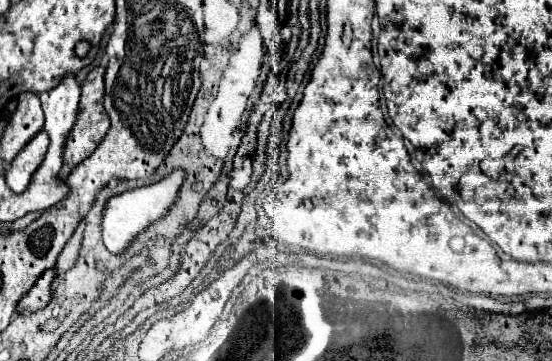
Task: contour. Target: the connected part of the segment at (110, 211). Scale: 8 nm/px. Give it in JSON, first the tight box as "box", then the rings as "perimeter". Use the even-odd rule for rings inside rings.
{"box":[103,171,185,253],"perimeter":[[[173,171],[169,177],[165,177],[159,183],[153,183],[149,187],[139,187],[133,191],[125,191],[125,193],[109,199],[105,215],[103,215],[103,243],[105,243],[105,247],[111,253],[121,253],[135,235],[139,235],[147,225],[161,219],[161,215],[165,215],[165,211],[173,205],[183,179],[185,179],[183,171]]]}

